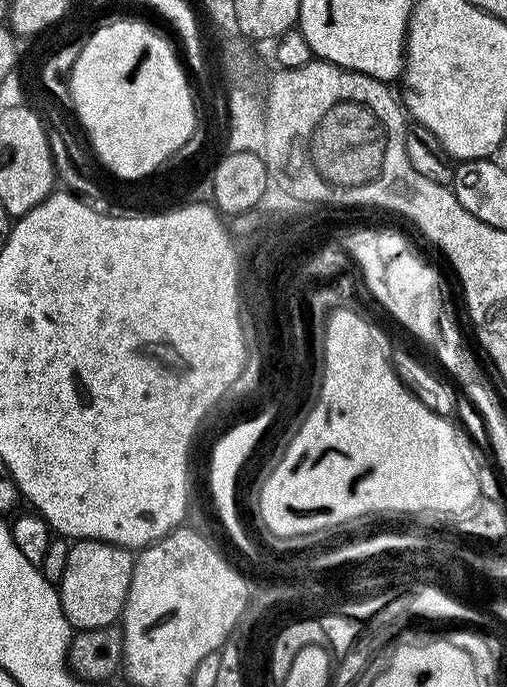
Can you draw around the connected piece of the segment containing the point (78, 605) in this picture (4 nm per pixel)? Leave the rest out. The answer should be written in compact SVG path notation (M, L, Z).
M77 540L69 547L66 574L58 585L60 605L73 629L111 628L121 619L130 590L134 556L104 540Z

